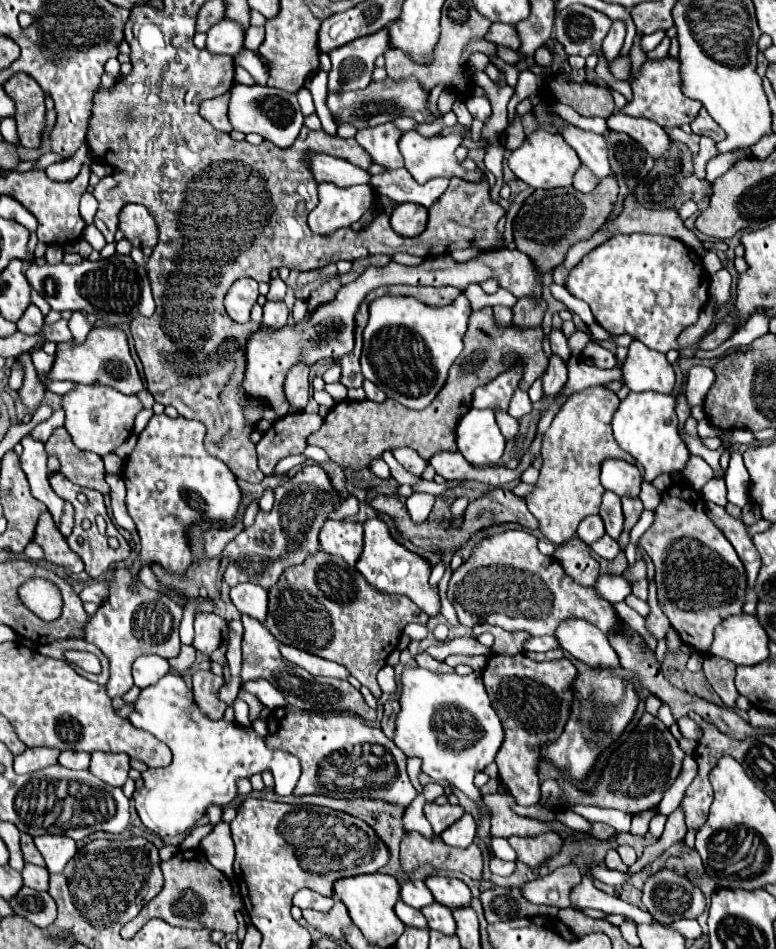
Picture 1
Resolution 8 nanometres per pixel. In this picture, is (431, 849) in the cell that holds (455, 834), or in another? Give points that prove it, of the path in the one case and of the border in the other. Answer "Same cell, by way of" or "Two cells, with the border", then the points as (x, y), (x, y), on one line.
Two cells, with the border (440, 837), (443, 839), (443, 842), (445, 842), (445, 844), (448, 847), (468, 848), (471, 844), (474, 843)

